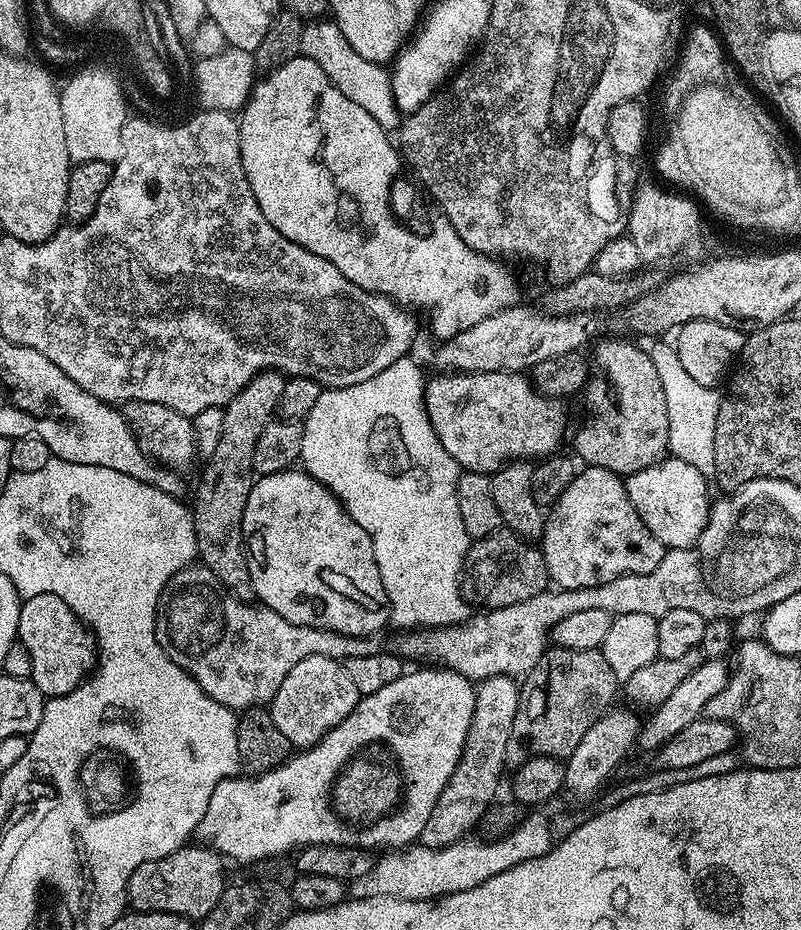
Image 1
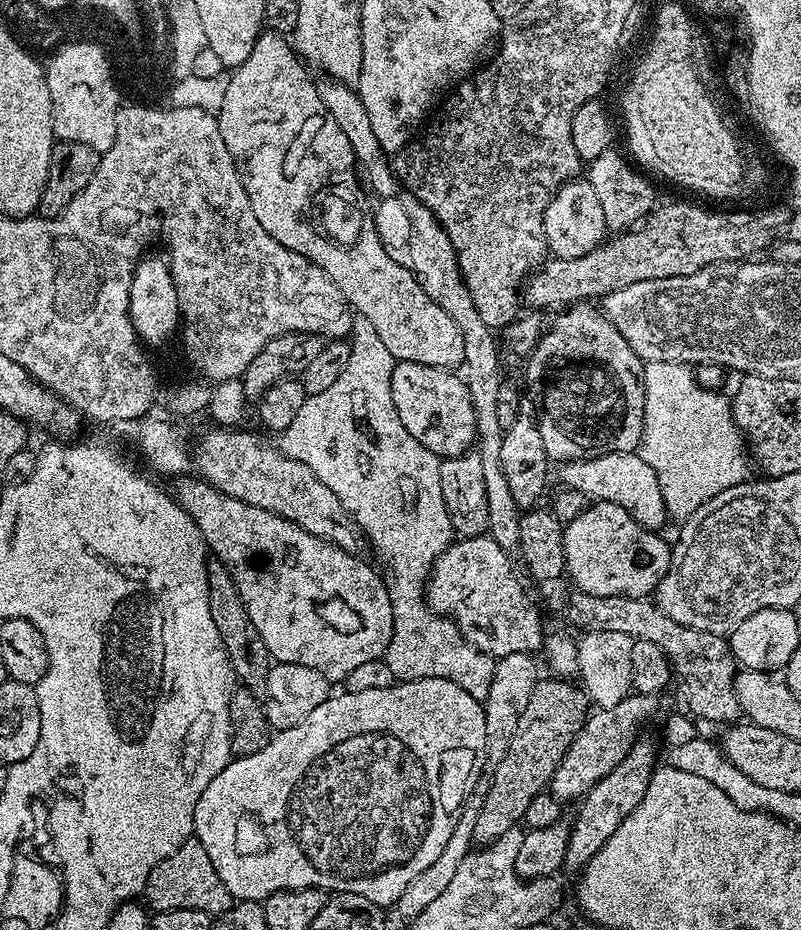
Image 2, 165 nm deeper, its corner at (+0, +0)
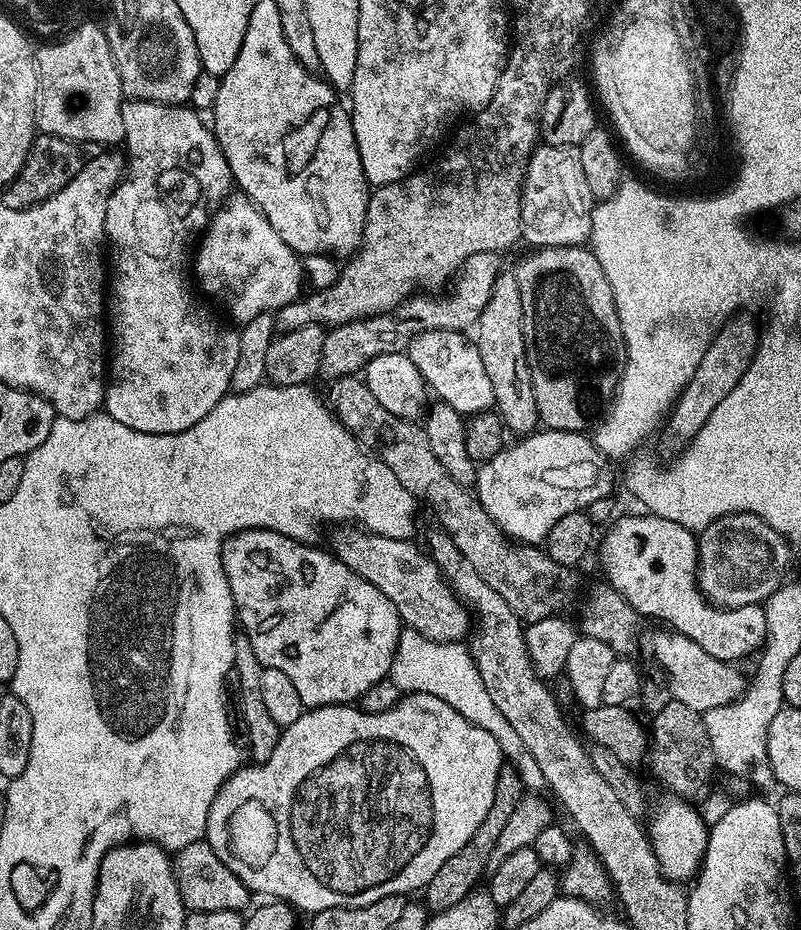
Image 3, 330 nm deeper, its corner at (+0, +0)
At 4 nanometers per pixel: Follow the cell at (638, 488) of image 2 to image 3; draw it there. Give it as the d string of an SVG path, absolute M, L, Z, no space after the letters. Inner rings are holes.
M537 430L477 467L476 500L509 541L543 545L550 529L566 514L586 510L590 502L613 495L613 465L586 437L584 432Z

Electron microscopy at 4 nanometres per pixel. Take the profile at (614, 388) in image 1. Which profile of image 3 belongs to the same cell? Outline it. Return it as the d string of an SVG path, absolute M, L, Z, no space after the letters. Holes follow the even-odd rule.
M575 244L536 248L529 252L532 253L520 265L515 265L514 271L522 294L526 362L530 366L530 382L534 386L540 424L553 432L584 432L588 419L597 415L600 395L608 388L604 380L615 381L624 363L624 335L618 322L614 294L606 270L602 270L591 247Z

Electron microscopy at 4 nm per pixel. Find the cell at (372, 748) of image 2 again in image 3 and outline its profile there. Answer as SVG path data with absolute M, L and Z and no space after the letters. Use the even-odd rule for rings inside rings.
M409 692L401 695L399 702L393 708L382 710L381 712L364 712L359 706L353 706L352 704L331 704L330 706L305 710L298 718L298 722L294 722L291 726L281 731L278 746L274 746L274 754L270 754L270 758L266 762L261 764L252 762L249 763L249 768L247 766L237 768L236 773L220 787L218 794L209 803L210 814L208 815L206 839L208 845L214 850L214 854L218 854L218 858L222 858L222 862L226 862L226 866L230 866L230 870L234 870L234 874L238 874L241 882L248 887L249 893L261 892L264 898L271 898L273 901L284 901L284 903L291 905L293 909L299 910L301 913L304 911L305 914L330 910L331 908L370 906L387 896L404 896L409 894L408 892L414 891L415 888L416 891L424 889L430 882L430 878L434 878L434 873L446 862L446 858L451 858L454 854L458 854L458 850L462 850L462 846L466 846L466 842L470 842L474 830L478 830L478 826L482 826L482 818L486 818L486 810L490 810L490 806L494 802L498 774L500 769L505 767L505 764L506 757L502 754L498 742L494 742L494 734L486 734L486 730L482 730L482 726L474 726L469 720L462 718L462 714L458 714L458 710L454 710L454 706L449 706L446 702L442 702L442 698L434 698L434 694Z

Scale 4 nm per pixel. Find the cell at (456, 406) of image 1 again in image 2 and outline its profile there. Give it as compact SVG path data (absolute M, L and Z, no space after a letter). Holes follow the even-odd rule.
M401 360L396 363L390 378L390 394L394 398L394 410L402 418L402 426L441 458L461 456L477 443L472 388L455 371L435 368L418 362Z

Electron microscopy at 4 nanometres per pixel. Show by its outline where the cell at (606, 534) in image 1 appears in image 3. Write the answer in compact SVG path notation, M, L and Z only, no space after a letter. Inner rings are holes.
M651 514L644 516L621 515L607 529L604 541L599 541L600 564L604 567L603 579L609 588L624 597L625 602L641 617L653 616L661 620L661 625L667 626L673 632L680 632L686 638L698 642L706 654L714 654L714 658L729 662L740 662L743 656L759 653L764 647L766 630L766 614L758 604L738 606L737 608L717 608L708 603L700 593L700 586L696 583L696 563L700 557L698 536L693 529L678 526L678 522L670 522L670 518L662 518Z

